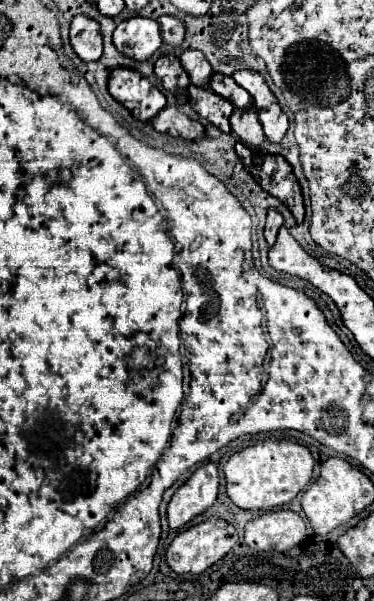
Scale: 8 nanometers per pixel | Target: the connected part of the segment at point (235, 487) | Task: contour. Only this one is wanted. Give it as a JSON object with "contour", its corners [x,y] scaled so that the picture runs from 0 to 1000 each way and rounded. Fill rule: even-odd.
{"contour":[[[690,735],[615,759],[599,775],[604,819],[615,832],[652,849],[727,849],[781,835],[807,819],[840,789],[845,765],[829,749],[791,735]]]}

